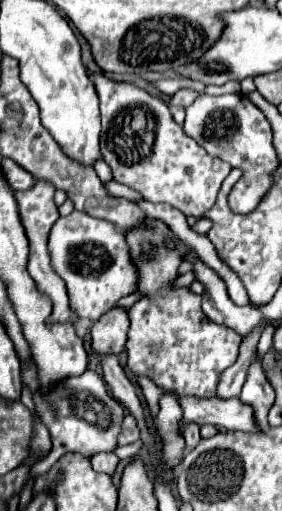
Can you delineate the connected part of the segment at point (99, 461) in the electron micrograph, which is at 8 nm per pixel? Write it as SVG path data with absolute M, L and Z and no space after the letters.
M97 452L97 454L93 454L93 458L91 458L93 468L95 468L97 472L105 472L105 474L109 474L109 476L115 472L117 462L119 462L119 458L117 458L113 452Z

